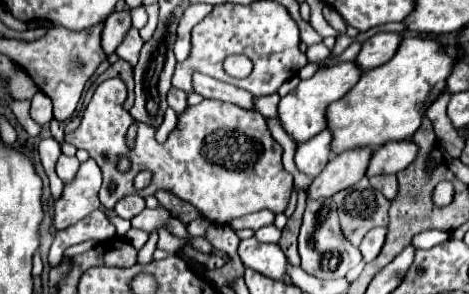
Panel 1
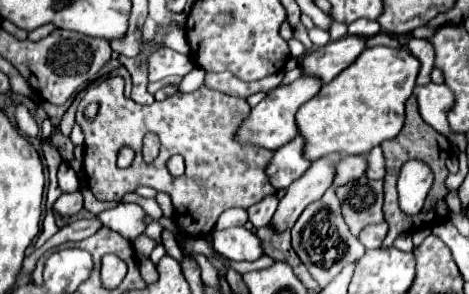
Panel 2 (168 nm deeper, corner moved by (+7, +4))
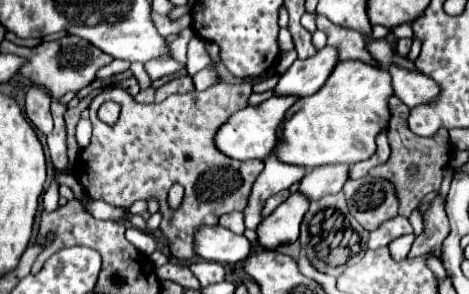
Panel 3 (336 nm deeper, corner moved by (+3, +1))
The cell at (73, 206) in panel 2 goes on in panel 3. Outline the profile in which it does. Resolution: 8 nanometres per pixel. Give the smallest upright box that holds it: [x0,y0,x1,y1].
[44,182,58,212]

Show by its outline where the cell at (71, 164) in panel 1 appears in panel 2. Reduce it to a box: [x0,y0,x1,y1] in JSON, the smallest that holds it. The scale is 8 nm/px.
[58,163,80,193]

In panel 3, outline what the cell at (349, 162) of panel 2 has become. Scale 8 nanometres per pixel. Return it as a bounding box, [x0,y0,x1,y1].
[300,164,350,200]

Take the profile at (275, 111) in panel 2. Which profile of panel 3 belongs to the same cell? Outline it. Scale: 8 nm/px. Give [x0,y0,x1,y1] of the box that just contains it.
[216,96,298,160]

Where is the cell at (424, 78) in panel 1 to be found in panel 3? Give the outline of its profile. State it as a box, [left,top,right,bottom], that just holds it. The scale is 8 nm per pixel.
[274,60,392,168]

